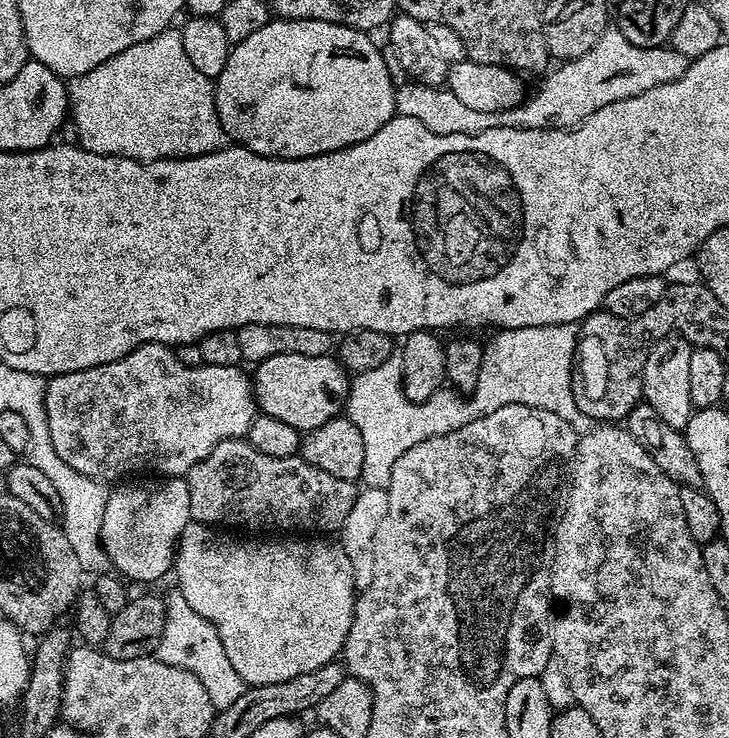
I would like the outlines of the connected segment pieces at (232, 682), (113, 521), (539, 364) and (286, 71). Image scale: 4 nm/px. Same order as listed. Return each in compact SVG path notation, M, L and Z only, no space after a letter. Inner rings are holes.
M172 590L166 596L165 629L154 655L157 660L166 662L166 666L190 670L190 674L194 674L194 678L206 686L206 694L210 694L210 702L218 710L230 706L244 693L246 685L242 674L238 674L230 658L226 658L226 649L222 646L222 638L218 638L218 630L214 630L214 626L206 622L202 614L194 614L194 610L190 610L190 602L182 598L179 590Z
M182 476L157 481L157 484L124 484L117 492L113 491L106 502L100 537L109 565L121 577L156 580L173 571L180 535L192 520L190 490L187 479Z
M573 325L501 328L493 336L496 337L489 344L487 342L484 348L484 361L478 374L478 384L467 398L455 390L439 390L428 401L420 404L408 400L403 392L402 362L396 354L386 358L382 366L374 366L374 370L358 372L351 377L346 415L350 422L354 422L354 426L358 426L358 431L362 434L363 461L360 480L367 487L387 489L394 462L398 462L398 458L402 458L402 454L406 454L410 446L418 446L418 442L426 442L426 438L438 438L438 434L450 434L450 430L458 430L486 414L494 414L494 410L502 410L502 406L538 406L538 410L550 410L558 414L558 418L570 422L570 426L574 426L578 434L592 431L594 422L586 414L582 414L582 410L578 410L578 402L574 402L572 374L578 332Z
M283 18L269 19L262 30L250 34L242 42L231 45L226 66L222 66L222 74L215 77L214 87L216 89L216 113L224 127L225 137L235 142L239 147L248 148L254 154L263 156L276 156L279 160L297 160L298 158L310 158L318 154L326 154L334 150L342 150L354 146L358 142L366 142L386 122L390 122L393 116L397 115L395 96L397 87L392 84L390 74L387 72L384 53L371 40L367 31L358 28L347 28L341 24L331 24L321 20L285 20Z

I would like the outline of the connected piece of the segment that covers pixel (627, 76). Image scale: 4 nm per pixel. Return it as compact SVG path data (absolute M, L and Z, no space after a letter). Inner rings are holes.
M610 26L602 34L602 38L598 38L598 42L594 42L594 46L590 46L590 50L582 54L582 58L563 61L556 66L560 68L553 67L543 77L544 85L533 96L531 93L517 108L508 108L499 113L498 124L502 128L577 128L590 114L594 114L602 106L610 106L610 102L622 102L622 98L634 98L634 94L646 94L646 90L654 90L654 86L666 86L666 82L682 78L689 63L687 56L678 54L671 46L634 46L620 33L619 27Z

